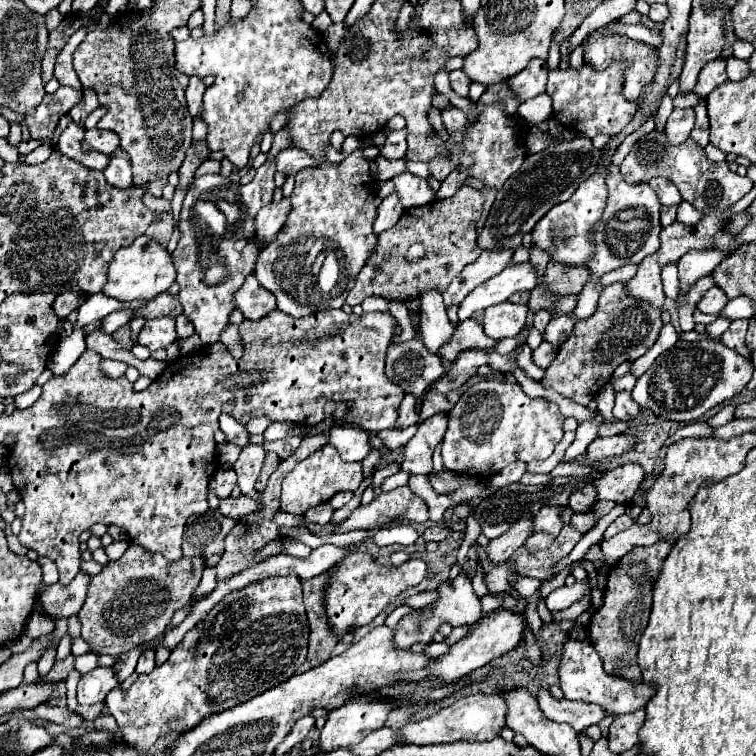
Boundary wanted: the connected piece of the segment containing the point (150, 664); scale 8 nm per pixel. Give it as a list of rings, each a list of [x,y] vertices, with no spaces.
[[[144,650],[138,664],[136,664],[136,672],[138,674],[148,674],[148,672],[152,672],[154,666],[156,666],[154,664],[154,650]]]

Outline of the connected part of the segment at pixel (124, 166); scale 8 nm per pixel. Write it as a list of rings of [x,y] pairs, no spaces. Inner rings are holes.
[[[110,156],[108,166],[104,168],[104,176],[112,186],[128,188],[132,184],[132,170],[130,162],[124,156]]]

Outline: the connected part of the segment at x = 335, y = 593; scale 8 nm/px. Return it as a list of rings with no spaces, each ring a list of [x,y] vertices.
[[[372,554],[348,556],[332,574],[332,578],[328,582],[328,590],[326,590],[324,606],[326,606],[328,622],[332,624],[332,630],[336,634],[340,634],[352,626],[368,624],[402,590],[420,584],[426,578],[426,574],[428,574],[428,568],[422,560],[408,560],[396,568],[382,568],[372,562]]]

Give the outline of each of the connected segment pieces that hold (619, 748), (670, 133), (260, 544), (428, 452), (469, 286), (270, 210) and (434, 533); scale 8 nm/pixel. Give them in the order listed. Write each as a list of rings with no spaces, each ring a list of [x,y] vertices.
[[[640,708],[638,712],[630,712],[630,714],[622,714],[622,716],[614,718],[614,722],[610,726],[610,734],[608,734],[612,752],[622,754],[638,742],[638,730],[644,724],[644,716],[646,716],[646,712]]]
[[[674,108],[674,112],[670,114],[668,122],[666,122],[666,136],[668,136],[668,142],[670,144],[680,144],[684,142],[692,128],[694,128],[694,120],[696,120],[696,114],[694,114],[694,108]]]
[[[312,436],[312,438],[304,438],[302,444],[298,446],[298,450],[282,460],[276,468],[276,472],[272,472],[264,492],[260,492],[260,498],[258,498],[258,506],[260,510],[250,514],[250,516],[242,516],[238,522],[236,522],[236,528],[232,528],[232,532],[226,536],[226,546],[224,546],[224,554],[220,558],[220,562],[216,564],[216,582],[222,582],[226,578],[232,578],[234,574],[240,574],[242,570],[258,564],[256,560],[256,552],[260,552],[260,548],[264,548],[266,544],[270,544],[272,540],[278,540],[280,538],[280,530],[278,530],[278,524],[274,522],[274,514],[280,512],[280,488],[282,488],[282,480],[286,478],[288,472],[294,470],[294,466],[298,462],[302,462],[306,456],[310,456],[312,452],[316,452],[318,448],[322,448],[326,444],[326,436]]]
[[[434,414],[426,418],[418,432],[412,436],[412,440],[406,444],[402,470],[410,474],[430,474],[432,472],[432,452],[436,444],[444,438],[444,432],[448,428],[446,414]]]
[[[492,250],[492,252],[482,252],[480,258],[472,264],[468,264],[454,280],[452,284],[446,288],[444,296],[444,306],[450,308],[454,304],[460,304],[478,284],[482,284],[484,280],[496,276],[498,272],[502,272],[508,264],[508,260],[512,258],[512,250]]]
[[[284,198],[280,204],[268,204],[256,214],[252,236],[258,244],[264,246],[266,242],[272,242],[276,238],[276,234],[280,232],[282,224],[284,224],[288,208],[290,208],[290,200]]]
[[[430,526],[430,528],[424,530],[422,538],[424,538],[424,542],[430,542],[430,540],[442,542],[442,540],[448,538],[448,534],[450,534],[450,526],[446,526],[446,528],[442,528],[442,526]]]

